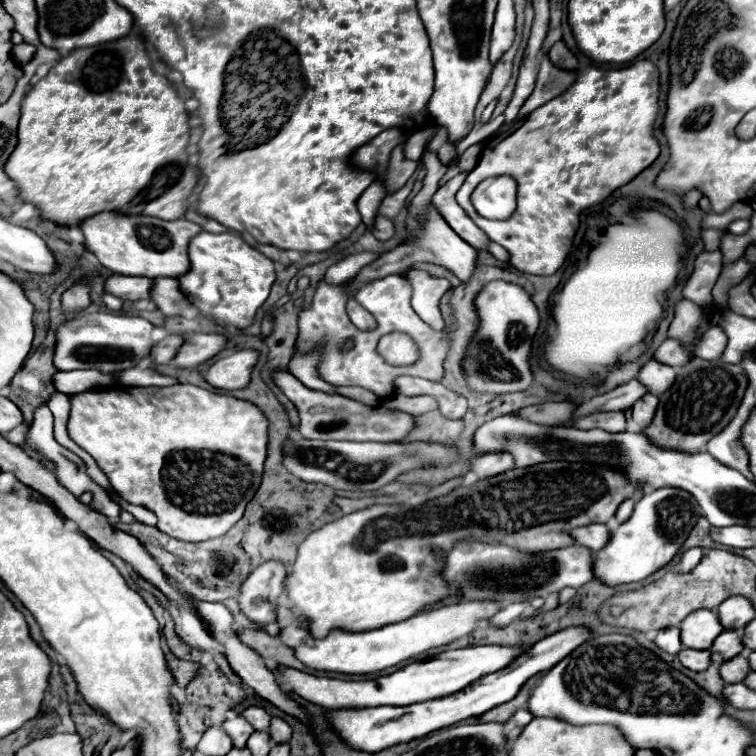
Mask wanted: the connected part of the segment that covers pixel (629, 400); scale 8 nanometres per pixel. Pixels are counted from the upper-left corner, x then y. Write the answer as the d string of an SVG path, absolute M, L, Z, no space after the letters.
M636 379L624 383L624 385L618 385L616 389L604 393L604 395L598 395L598 397L592 397L590 401L582 403L578 407L576 413L596 413L596 411L608 411L608 409L626 409L626 407L632 407L634 401L638 397L642 397L646 391L644 387L640 387L636 383Z

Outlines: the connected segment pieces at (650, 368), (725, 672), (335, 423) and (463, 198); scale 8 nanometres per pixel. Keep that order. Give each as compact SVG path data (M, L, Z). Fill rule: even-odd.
M650 359L650 363L646 363L640 373L638 373L638 381L646 387L648 393L652 395L662 395L664 391L670 389L670 385L674 383L674 369L668 367L668 365L662 365L662 363L656 363L654 359Z
M740 653L738 657L724 661L720 667L720 675L726 683L740 683L746 679L746 675L750 673L750 665L748 665L748 657L744 653Z
M274 371L272 379L276 387L296 405L300 423L298 431L304 439L346 439L346 441L400 441L400 435L412 427L412 415L386 409L386 407L368 407L354 399L342 395L324 395L320 391L308 391L294 375L288 371Z
M638 59L624 69L600 69L594 65L580 69L568 91L532 111L528 119L524 119L522 125L508 133L502 141L492 139L484 145L478 165L468 173L464 185L456 193L456 201L494 243L500 243L510 251L512 267L532 275L554 275L572 249L572 239L580 225L580 211L602 203L614 189L632 181L658 157L660 143L654 137L658 97L660 73L650 59ZM492 175L514 175L518 181L518 207L506 221L490 221L478 215L470 203L470 193L476 189L476 185Z

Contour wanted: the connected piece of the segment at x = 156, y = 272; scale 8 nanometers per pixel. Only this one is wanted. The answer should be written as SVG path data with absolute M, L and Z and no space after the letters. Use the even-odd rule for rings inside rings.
M98 213L80 223L86 239L86 249L98 257L98 261L120 275L140 275L148 279L178 277L190 267L188 243L202 231L200 225L188 219L164 221L148 215L124 215L124 213Z

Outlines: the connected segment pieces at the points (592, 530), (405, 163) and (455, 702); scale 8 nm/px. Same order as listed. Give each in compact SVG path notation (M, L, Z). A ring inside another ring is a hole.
M586 525L586 527L576 527L570 531L572 539L590 549L590 551L598 551L600 547L604 547L604 539L608 539L608 527L606 525Z
M396 145L392 149L392 155L390 155L390 163L388 163L388 173L384 177L384 183L388 187L390 193L398 191L400 187L406 185L406 181L412 177L417 170L418 163L410 161L404 157L402 153L402 145Z
M584 625L568 627L568 629L552 633L552 635L544 637L542 641L534 643L516 663L510 663L508 667L504 667L504 671L492 673L484 679L478 679L476 683L468 685L466 689L462 689L454 695L430 699L430 701L422 701L422 703L412 703L412 705L404 705L404 707L380 705L380 707L360 707L360 709L328 709L326 721L332 725L334 733L340 735L340 739L344 743L348 743L352 749L366 751L366 753L380 753L386 747L392 747L398 743L410 743L414 739L426 737L438 729L456 725L468 717L482 715L484 711L490 711L492 707L498 707L498 705L514 699L516 693L520 691L520 687L532 675L548 671L552 665L562 661L566 655L570 655L570 651L580 647L590 637L592 637L592 631Z

